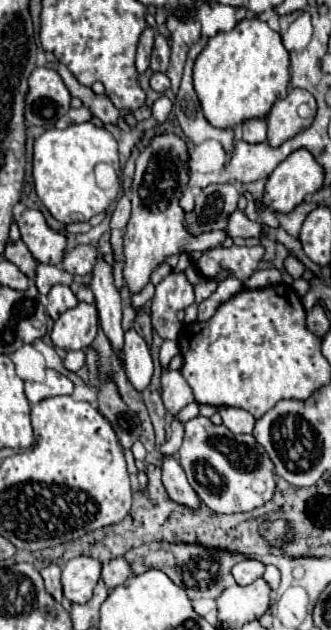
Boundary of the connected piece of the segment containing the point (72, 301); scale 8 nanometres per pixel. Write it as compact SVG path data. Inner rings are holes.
M65 284L53 286L47 298L49 298L47 312L49 312L49 316L51 316L53 320L59 318L59 314L63 314L65 310L71 310L71 308L75 308L75 306L79 304L79 300L77 300L77 296L73 294L73 290L71 290L69 286L65 286Z

